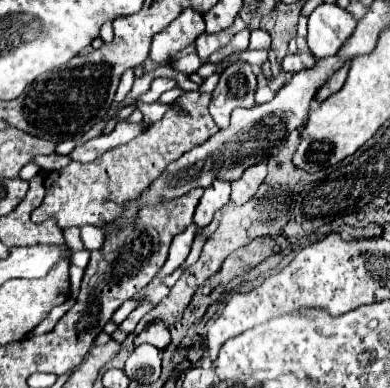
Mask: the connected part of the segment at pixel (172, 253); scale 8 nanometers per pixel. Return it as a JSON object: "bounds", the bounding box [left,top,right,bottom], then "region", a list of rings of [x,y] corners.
{"bounds":[157,224,197,278],"region":[[[189,224],[181,234],[177,234],[171,242],[171,250],[169,250],[169,258],[165,262],[165,266],[159,270],[157,278],[163,278],[165,274],[171,274],[173,270],[179,268],[179,264],[187,258],[189,250],[191,250],[191,244],[193,244],[193,238],[197,234],[197,226],[195,224]]]}

